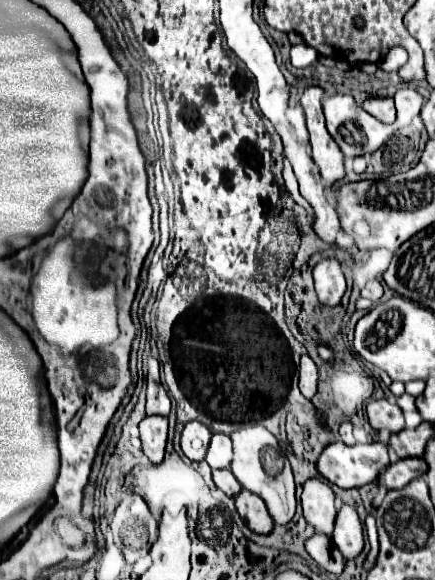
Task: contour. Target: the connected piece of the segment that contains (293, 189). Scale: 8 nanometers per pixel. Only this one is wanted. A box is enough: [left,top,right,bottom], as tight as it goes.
[283,159,311,211]

